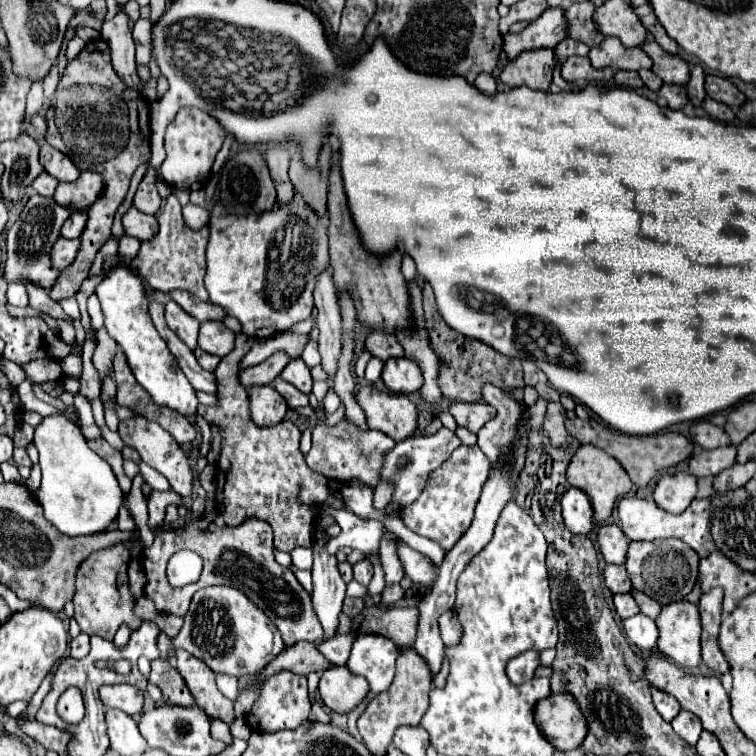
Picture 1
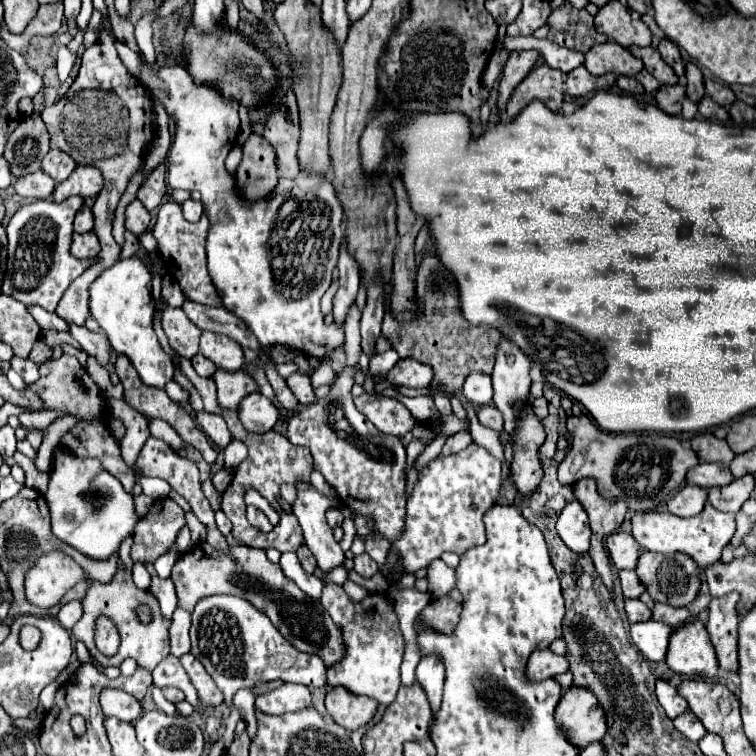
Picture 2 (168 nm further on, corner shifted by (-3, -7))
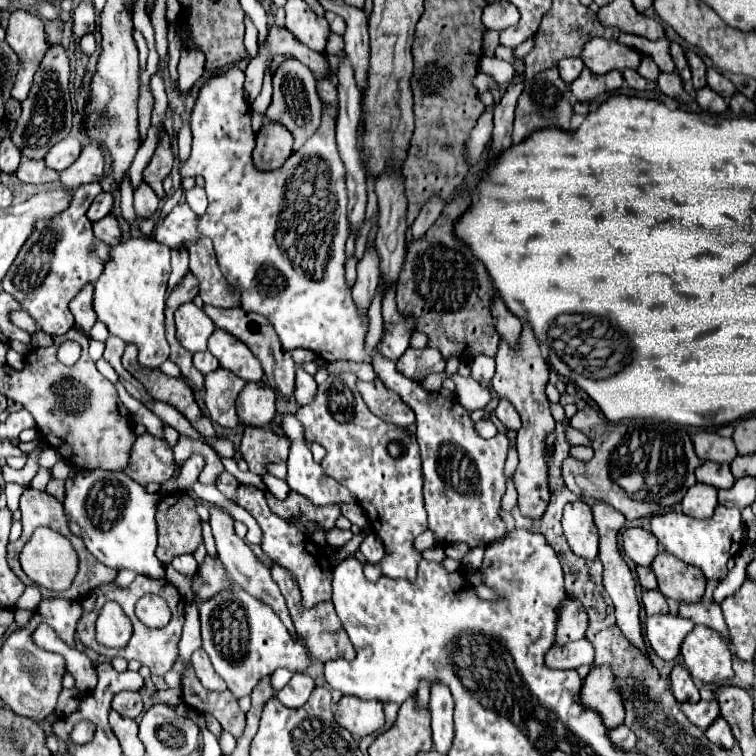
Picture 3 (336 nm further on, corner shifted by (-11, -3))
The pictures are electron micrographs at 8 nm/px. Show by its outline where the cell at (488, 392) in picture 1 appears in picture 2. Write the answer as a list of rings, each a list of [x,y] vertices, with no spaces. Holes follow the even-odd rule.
[[[472,372],[464,382],[464,396],[472,404],[490,404],[492,402],[492,378],[488,374]]]

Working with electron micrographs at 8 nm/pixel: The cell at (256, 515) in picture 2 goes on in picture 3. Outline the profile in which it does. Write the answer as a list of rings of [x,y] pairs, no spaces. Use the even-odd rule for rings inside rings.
[[[238,484],[236,488],[236,498],[232,498],[232,502],[244,510],[248,510],[258,526],[262,528],[262,552],[276,562],[278,566],[282,566],[284,570],[288,570],[298,588],[300,588],[300,596],[302,596],[302,604],[306,608],[316,606],[318,602],[328,602],[332,600],[332,564],[328,560],[328,554],[324,548],[316,546],[310,538],[304,536],[304,532],[300,532],[296,526],[288,524],[284,518],[276,516],[264,498],[264,490],[256,488],[256,486],[248,486],[248,484]]]

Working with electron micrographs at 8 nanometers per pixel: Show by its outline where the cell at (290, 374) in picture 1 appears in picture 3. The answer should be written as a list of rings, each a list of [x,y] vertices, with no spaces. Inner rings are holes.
[[[296,368],[294,398],[296,398],[298,406],[304,406],[304,404],[312,402],[314,396],[316,396],[316,380],[314,380],[314,376],[310,376],[310,374],[304,372],[302,368]]]

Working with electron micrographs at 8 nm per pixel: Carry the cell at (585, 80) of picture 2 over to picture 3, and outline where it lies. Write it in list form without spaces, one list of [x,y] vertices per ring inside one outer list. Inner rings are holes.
[[[584,68],[582,74],[570,84],[570,90],[574,98],[578,98],[578,102],[588,102],[606,90],[604,76],[592,74],[588,68]]]

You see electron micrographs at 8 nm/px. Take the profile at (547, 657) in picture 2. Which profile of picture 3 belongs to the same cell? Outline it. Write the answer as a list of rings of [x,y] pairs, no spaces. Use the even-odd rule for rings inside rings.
[[[588,638],[564,644],[564,646],[552,646],[546,654],[546,666],[550,668],[578,668],[582,664],[592,666],[592,658],[594,658],[594,646],[592,642],[588,642]]]

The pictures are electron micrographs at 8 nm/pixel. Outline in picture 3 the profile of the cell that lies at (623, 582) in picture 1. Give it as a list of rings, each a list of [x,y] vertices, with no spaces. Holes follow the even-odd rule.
[[[636,566],[636,574],[638,574],[638,580],[642,584],[642,588],[646,590],[654,590],[658,584],[656,584],[656,576],[650,568],[644,568],[644,566]]]

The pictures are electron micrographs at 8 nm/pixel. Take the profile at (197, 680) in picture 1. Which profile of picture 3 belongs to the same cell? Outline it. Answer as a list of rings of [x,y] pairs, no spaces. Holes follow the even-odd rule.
[[[202,648],[192,654],[192,666],[196,670],[196,676],[200,678],[200,682],[208,690],[216,690],[216,692],[226,690],[226,682],[214,672],[214,668],[212,668],[212,664],[210,664],[210,660],[208,660],[208,656],[206,656],[206,652]]]

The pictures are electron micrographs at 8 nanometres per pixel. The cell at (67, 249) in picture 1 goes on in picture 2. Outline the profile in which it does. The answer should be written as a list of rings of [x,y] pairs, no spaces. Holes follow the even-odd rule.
[[[86,232],[86,234],[74,234],[72,238],[72,256],[84,260],[84,258],[96,258],[100,252],[100,244],[94,232]]]

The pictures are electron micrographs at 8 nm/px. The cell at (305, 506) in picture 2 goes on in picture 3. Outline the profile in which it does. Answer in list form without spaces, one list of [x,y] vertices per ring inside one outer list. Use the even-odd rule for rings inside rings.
[[[288,412],[288,414],[282,416],[280,426],[282,426],[284,436],[290,440],[290,454],[288,454],[288,460],[286,460],[286,466],[288,466],[286,482],[288,482],[288,486],[290,486],[294,492],[306,496],[306,498],[308,498],[312,504],[316,504],[316,506],[336,504],[336,502],[354,502],[356,498],[354,498],[344,486],[340,486],[334,478],[326,476],[324,470],[322,470],[322,466],[320,466],[318,462],[314,462],[312,452],[310,452],[310,444],[308,444],[306,438],[304,438],[304,426],[298,422],[298,418]]]

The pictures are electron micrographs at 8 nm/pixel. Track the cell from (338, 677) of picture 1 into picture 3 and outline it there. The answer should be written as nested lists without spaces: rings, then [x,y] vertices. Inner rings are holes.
[[[342,696],[336,704],[336,722],[344,726],[356,740],[380,730],[384,726],[382,704],[376,700],[360,700]]]

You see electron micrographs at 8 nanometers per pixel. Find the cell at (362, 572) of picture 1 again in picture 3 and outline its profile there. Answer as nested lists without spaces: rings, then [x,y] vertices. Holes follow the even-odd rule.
[[[370,532],[370,534],[364,538],[364,542],[360,544],[360,552],[366,556],[368,562],[376,564],[376,562],[380,562],[382,556],[384,556],[384,544],[380,542],[380,538],[376,538],[374,532]]]

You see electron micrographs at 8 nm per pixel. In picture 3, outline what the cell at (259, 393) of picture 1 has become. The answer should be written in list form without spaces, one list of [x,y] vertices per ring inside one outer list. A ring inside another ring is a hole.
[[[248,382],[236,400],[238,418],[246,426],[264,426],[274,414],[274,392],[264,382]]]

